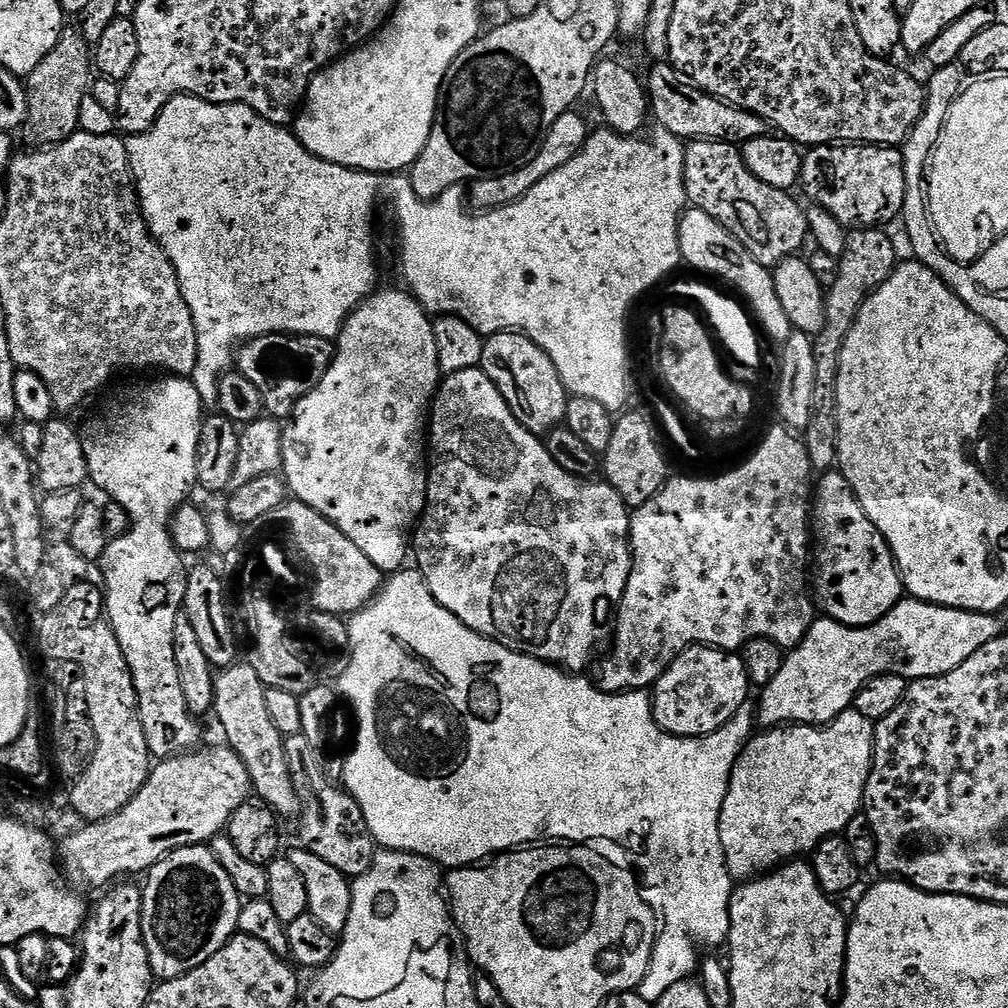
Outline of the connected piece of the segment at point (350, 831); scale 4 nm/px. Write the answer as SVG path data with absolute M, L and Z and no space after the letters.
M302 734L287 737L284 741L284 749L288 755L288 763L292 765L293 777L300 778L300 775L304 772L304 764L308 764L309 770L312 771L312 780L303 781L301 779L298 784L302 797L302 820L305 820L305 824L300 828L299 843L307 848L309 852L318 854L318 858L322 858L322 862L330 862L330 866L334 866L334 870L342 870L344 876L355 878L362 875L372 865L372 858L378 851L378 845L366 826L366 818L362 814L356 799L348 795L343 787L337 786L335 788L328 781L323 766L319 764L320 756L316 753L316 748L317 745Z

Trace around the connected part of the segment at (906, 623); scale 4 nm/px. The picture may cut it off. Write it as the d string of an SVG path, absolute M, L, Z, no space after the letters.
M901 599L881 620L869 624L867 628L851 628L848 624L839 624L837 620L827 618L813 619L806 638L785 655L782 670L774 682L763 685L758 703L758 720L765 729L794 724L823 726L834 718L849 711L855 705L858 690L866 686L868 680L876 676L894 674L906 681L925 680L950 670L958 670L970 654L978 654L986 642L1005 635L1006 628L1001 617L987 612L967 612L961 608L947 608L937 604L928 604L925 600Z

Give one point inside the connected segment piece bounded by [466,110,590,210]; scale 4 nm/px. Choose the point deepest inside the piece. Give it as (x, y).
(568, 136)

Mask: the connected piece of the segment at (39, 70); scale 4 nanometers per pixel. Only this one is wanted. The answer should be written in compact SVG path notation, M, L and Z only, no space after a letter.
M72 26L65 27L64 33L58 38L58 42L54 46L54 50L50 50L50 54L46 54L46 58L42 58L42 62L38 62L35 70L26 77L26 87L28 89L28 123L26 125L26 132L29 132L34 139L37 140L37 145L51 146L54 144L61 144L63 140L68 140L74 135L77 135L80 123L78 122L78 110L82 106L82 98L89 95L90 85L94 80L94 56L90 51L88 39L85 38L83 31L72 29Z

